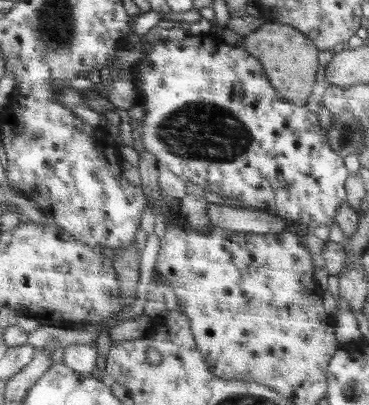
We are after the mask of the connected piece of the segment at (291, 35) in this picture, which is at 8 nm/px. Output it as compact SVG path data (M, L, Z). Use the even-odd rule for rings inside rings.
M266 23L260 31L246 37L244 47L264 63L264 69L266 69L268 77L272 79L272 87L280 93L280 97L284 97L300 107L306 107L306 103L310 101L310 95L314 91L314 85L318 81L316 73L320 69L320 63L318 63L320 47L316 47L316 43L306 33L302 33L300 29L296 29L292 25Z

